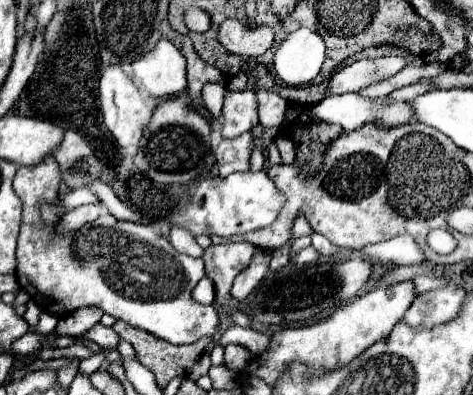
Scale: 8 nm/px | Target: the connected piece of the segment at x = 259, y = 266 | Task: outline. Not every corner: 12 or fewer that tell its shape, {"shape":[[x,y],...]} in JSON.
{"shape":[[258,247],[250,265],[236,276],[234,299],[246,299],[264,279],[270,251]]}

